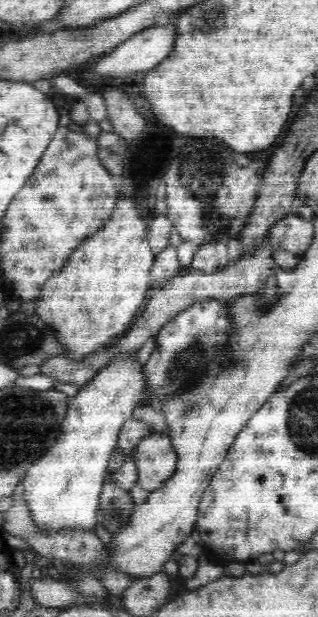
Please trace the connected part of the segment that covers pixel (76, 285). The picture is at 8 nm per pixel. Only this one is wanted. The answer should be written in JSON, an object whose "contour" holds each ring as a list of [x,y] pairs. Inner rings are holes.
{"contour":[[[119,191],[113,222],[109,222],[109,226],[102,226],[103,232],[93,235],[91,240],[79,245],[77,250],[68,256],[65,266],[57,274],[53,274],[53,278],[49,278],[41,288],[41,294],[36,298],[35,313],[41,320],[51,324],[49,328],[55,328],[59,332],[53,332],[53,336],[59,336],[57,344],[70,360],[81,360],[88,354],[102,350],[111,338],[126,333],[127,328],[134,324],[135,319],[141,314],[149,296],[149,268],[155,260],[148,240],[148,226],[141,218],[137,203]]]}

